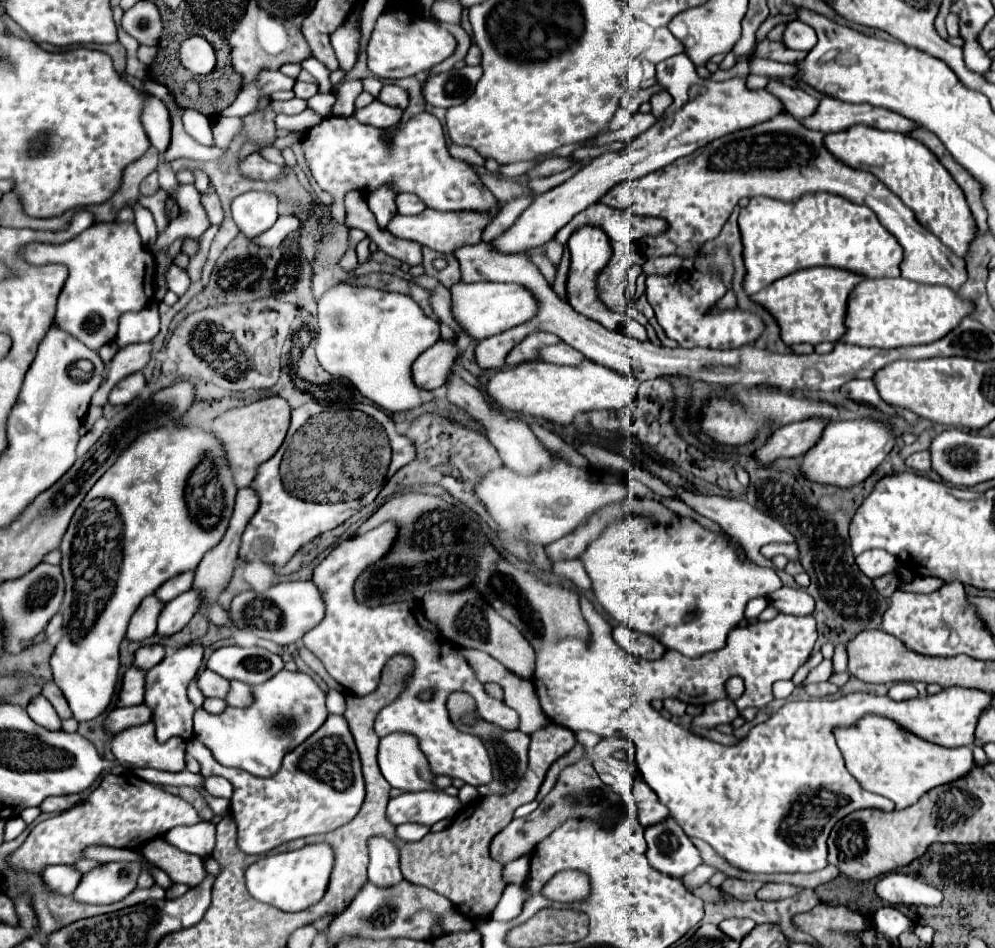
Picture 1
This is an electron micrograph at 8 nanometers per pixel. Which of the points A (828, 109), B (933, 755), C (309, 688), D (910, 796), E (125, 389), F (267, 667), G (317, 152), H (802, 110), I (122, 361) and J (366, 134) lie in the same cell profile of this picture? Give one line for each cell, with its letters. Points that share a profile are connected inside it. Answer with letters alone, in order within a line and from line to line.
A
B D
C
E
F
G J
H
I

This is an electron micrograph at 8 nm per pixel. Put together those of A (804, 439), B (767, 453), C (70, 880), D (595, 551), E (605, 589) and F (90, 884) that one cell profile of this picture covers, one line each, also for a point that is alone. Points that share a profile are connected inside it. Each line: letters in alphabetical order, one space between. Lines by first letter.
A B
C
D E
F

